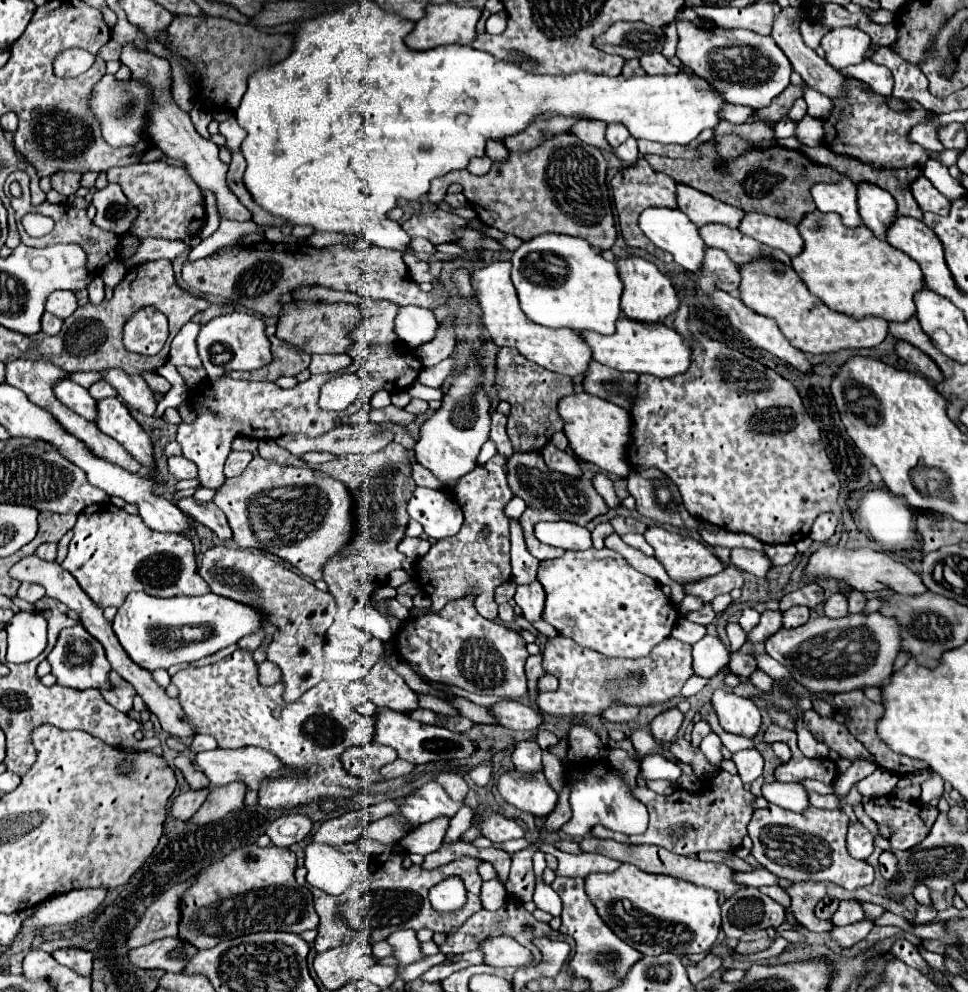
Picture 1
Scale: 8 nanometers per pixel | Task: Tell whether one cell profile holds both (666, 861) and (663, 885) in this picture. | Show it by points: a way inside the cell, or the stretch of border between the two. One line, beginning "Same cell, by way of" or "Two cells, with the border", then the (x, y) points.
Two cells, with the border (621, 863), (634, 865), (642, 870), (642, 872), (663, 874), (693, 882), (698, 886), (711, 888), (719, 895)

